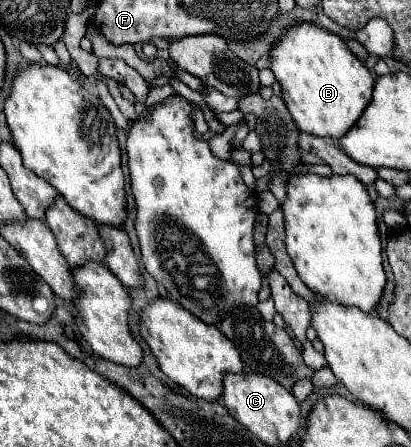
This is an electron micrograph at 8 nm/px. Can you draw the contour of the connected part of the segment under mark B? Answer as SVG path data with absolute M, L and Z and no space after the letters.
M310 23L290 27L270 51L276 79L282 85L282 97L300 131L330 137L338 141L358 121L372 99L374 75L346 47L344 39Z

